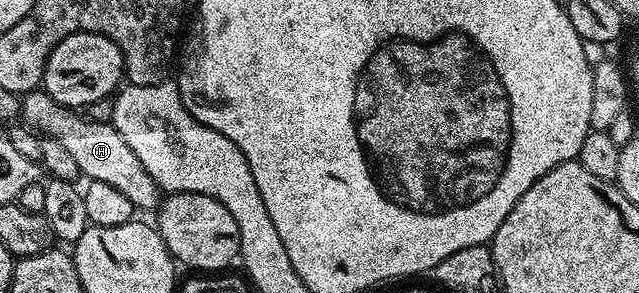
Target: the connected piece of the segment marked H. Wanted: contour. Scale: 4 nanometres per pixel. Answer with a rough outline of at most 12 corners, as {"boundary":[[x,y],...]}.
{"boundary":[[28,91],[21,119],[56,139],[80,176],[154,212],[161,188],[114,122],[89,121],[46,91]]}

